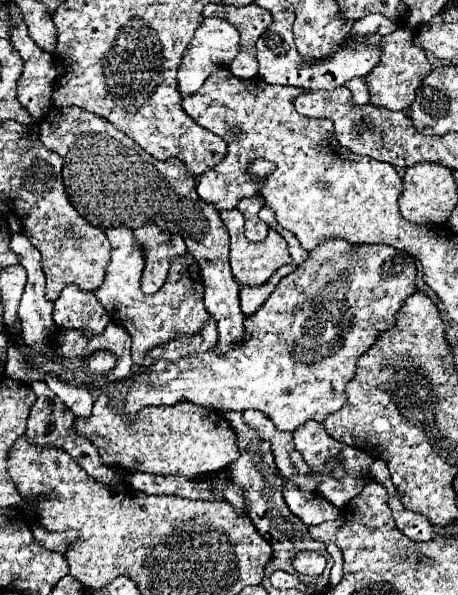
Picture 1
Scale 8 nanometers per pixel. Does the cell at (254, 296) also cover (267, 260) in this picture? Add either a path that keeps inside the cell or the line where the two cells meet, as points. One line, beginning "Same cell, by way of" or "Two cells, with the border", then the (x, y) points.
Two cells, with the border (240, 287), (264, 284), (281, 266), (289, 265), (292, 263)

